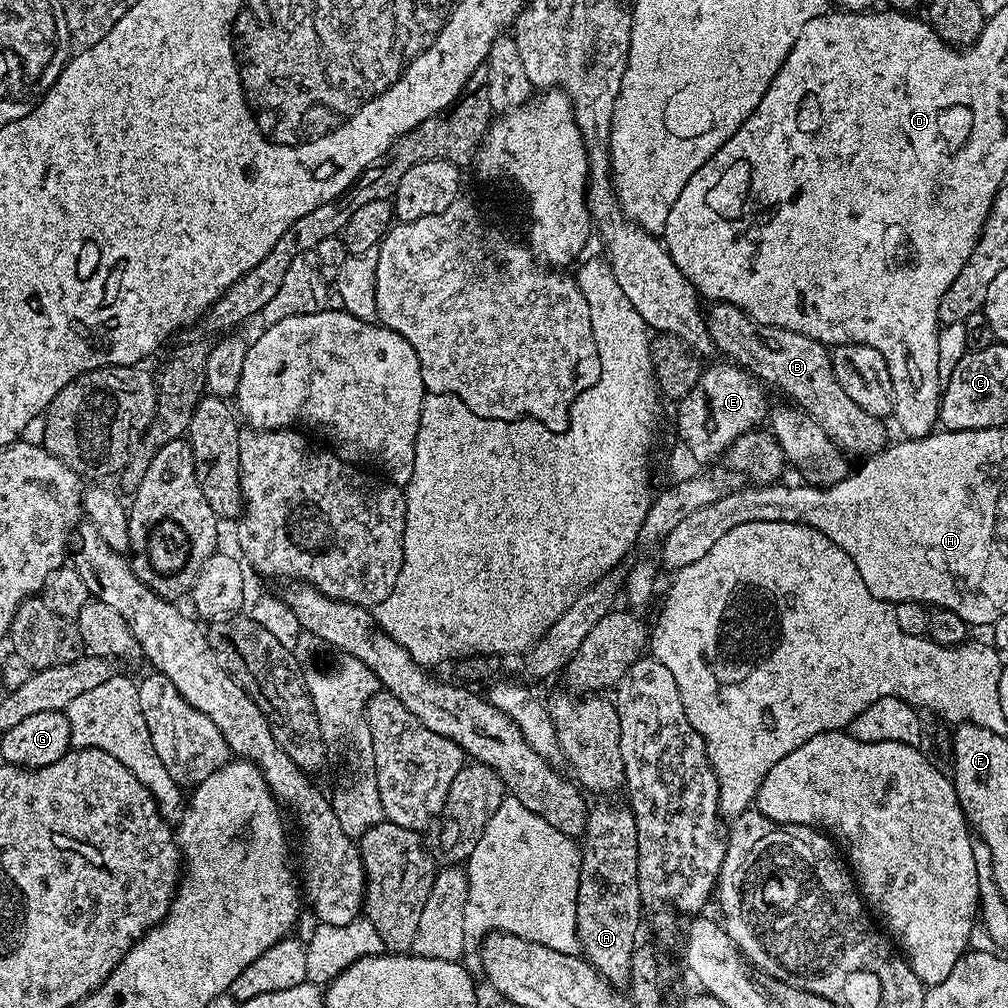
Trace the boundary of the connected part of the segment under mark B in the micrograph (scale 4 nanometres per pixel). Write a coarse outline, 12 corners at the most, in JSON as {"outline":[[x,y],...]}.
{"outline":[[716,302],[715,331],[845,453],[889,447],[825,345]]}

